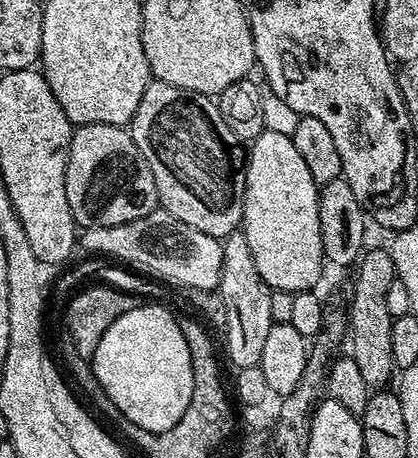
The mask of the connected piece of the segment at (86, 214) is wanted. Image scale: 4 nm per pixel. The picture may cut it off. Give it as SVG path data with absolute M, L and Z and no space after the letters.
M84 123L76 126L71 133L69 157L65 169L65 197L69 197L69 209L80 228L112 227L137 221L137 217L146 217L159 207L157 185L145 157L137 149L130 130L117 125Z

